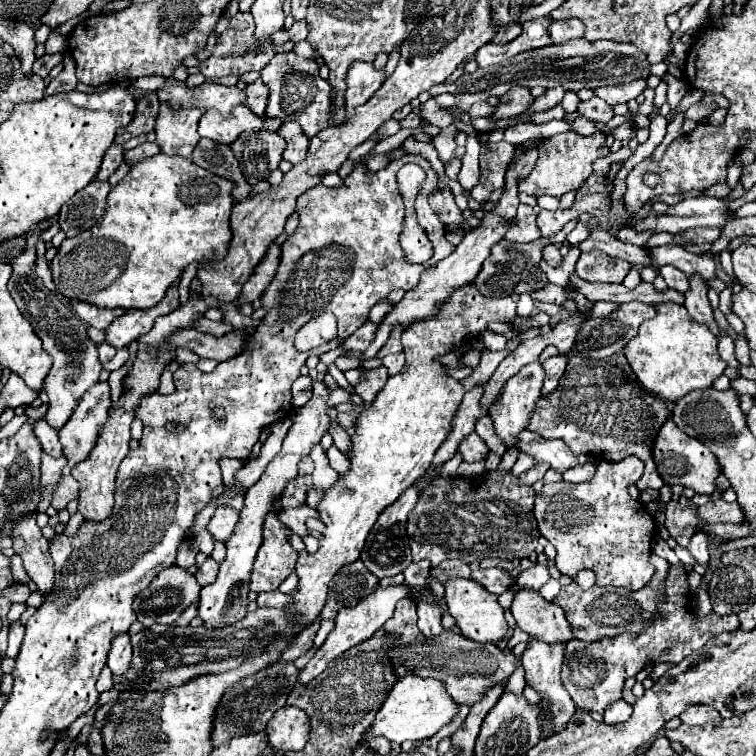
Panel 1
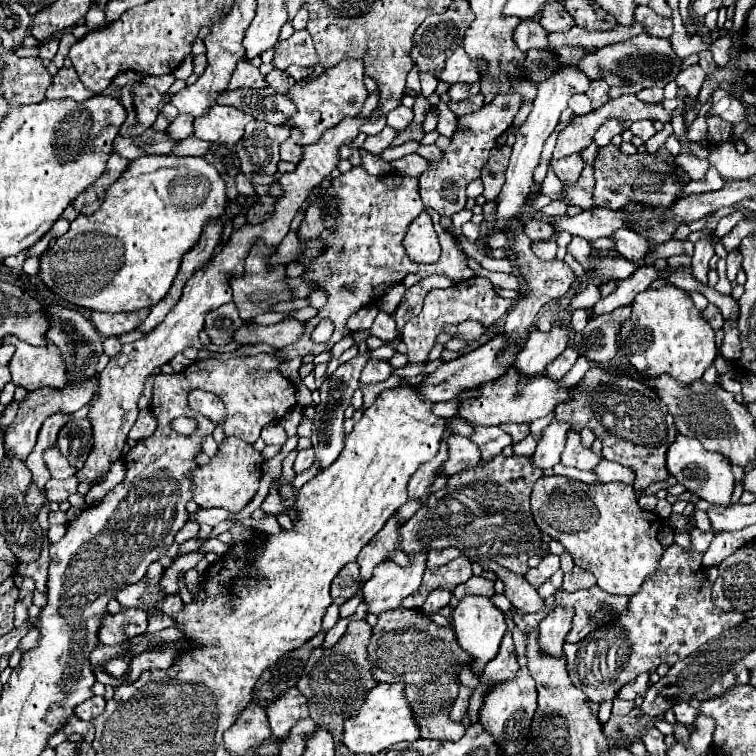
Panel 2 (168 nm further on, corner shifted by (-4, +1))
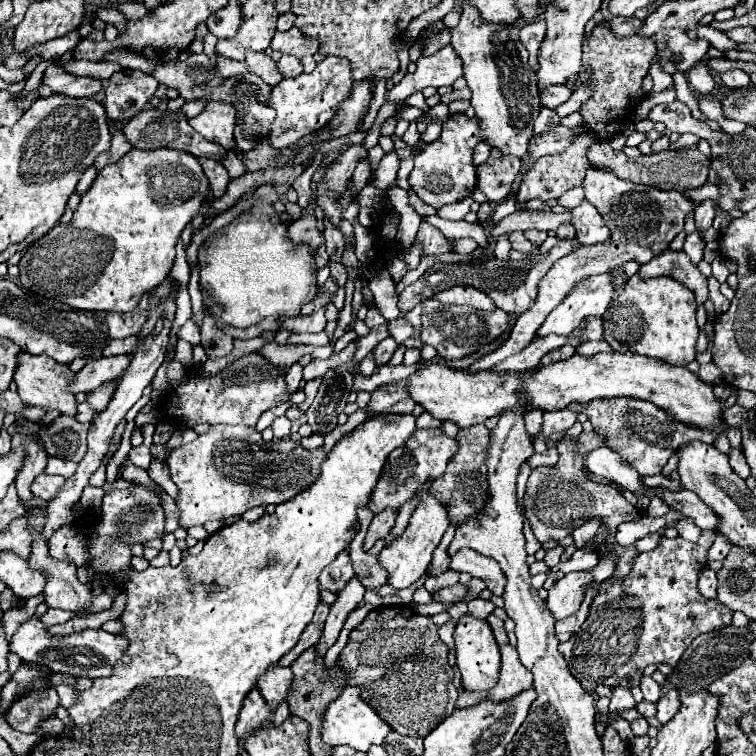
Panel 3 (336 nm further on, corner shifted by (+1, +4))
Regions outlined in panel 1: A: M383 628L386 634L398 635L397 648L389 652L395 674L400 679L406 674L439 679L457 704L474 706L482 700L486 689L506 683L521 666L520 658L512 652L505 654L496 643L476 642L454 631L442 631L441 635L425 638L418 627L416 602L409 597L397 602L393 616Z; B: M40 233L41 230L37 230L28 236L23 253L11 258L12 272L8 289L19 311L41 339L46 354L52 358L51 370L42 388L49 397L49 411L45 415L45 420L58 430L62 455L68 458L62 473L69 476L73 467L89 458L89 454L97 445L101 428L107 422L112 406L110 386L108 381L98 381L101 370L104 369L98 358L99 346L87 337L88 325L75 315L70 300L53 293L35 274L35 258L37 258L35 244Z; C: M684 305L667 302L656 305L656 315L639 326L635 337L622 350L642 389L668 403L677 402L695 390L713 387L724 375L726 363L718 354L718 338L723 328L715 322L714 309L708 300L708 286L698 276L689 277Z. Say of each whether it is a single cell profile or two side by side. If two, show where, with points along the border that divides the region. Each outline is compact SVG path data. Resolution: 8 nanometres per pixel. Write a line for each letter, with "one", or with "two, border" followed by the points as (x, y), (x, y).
A: one
B: two, border (97, 380), (77, 400), (69, 417), (58, 431)
C: two, border (684, 304), (687, 313), (715, 335)

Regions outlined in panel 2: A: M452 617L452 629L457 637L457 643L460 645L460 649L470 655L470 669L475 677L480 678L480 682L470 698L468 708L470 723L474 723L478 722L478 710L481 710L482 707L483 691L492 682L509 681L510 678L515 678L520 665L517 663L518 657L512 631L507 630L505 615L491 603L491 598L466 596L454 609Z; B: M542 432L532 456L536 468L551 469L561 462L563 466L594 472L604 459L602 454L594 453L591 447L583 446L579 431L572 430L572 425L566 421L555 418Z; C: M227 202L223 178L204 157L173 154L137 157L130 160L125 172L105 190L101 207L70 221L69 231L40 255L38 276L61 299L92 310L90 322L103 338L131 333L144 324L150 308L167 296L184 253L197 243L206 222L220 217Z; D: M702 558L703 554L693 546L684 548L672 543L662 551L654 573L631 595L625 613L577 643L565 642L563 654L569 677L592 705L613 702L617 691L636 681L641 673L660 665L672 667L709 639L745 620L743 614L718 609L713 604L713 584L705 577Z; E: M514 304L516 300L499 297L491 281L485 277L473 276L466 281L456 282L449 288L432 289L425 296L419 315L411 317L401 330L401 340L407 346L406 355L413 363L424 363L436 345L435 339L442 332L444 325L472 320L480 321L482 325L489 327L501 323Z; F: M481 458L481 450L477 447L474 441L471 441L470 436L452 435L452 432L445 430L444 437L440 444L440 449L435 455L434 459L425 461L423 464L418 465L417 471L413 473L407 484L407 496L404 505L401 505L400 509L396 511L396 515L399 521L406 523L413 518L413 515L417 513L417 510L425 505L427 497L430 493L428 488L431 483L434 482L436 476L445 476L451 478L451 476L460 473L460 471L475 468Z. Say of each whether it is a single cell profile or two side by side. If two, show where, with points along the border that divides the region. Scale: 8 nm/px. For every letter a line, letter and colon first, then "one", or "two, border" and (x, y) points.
A: two, border (506, 629), (500, 640), (498, 651), (484, 666), (480, 677)
B: two, border (571, 429), (567, 433), (560, 454), (560, 461)
C: two, border (149, 308), (145, 306), (136, 310), (119, 312), (92, 311)
D: one
E: one
F: two, border (451, 433), (445, 441), (445, 457), (437, 468), (437, 475)

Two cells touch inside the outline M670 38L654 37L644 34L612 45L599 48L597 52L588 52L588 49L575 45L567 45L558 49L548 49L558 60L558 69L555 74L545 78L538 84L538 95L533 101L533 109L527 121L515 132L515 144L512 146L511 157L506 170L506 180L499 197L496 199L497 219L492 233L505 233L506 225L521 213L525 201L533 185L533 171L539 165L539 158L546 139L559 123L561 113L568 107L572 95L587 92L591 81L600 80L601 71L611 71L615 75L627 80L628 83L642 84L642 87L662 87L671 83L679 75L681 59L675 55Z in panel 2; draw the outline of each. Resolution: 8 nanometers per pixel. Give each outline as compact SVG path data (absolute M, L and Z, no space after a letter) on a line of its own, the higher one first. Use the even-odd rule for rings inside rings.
M644 34L612 45L599 48L597 52L588 52L581 60L580 68L591 81L600 80L601 71L611 71L627 80L628 83L642 84L642 87L662 87L671 83L679 75L681 59L675 55L670 38L654 37Z
M567 45L558 49L548 49L550 53L558 60L558 69L555 74L549 78L545 78L538 84L538 95L533 101L533 109L527 121L523 123L517 132L515 132L515 144L512 146L511 157L506 170L506 180L499 197L496 199L496 215L497 219L492 228L492 233L505 233L506 225L521 213L525 201L527 201L529 192L533 185L533 171L539 165L539 158L546 139L551 135L553 129L559 123L561 113L568 107L568 101L572 95L587 92L591 79L580 68L580 62L586 57L588 49L575 45L568 47Z

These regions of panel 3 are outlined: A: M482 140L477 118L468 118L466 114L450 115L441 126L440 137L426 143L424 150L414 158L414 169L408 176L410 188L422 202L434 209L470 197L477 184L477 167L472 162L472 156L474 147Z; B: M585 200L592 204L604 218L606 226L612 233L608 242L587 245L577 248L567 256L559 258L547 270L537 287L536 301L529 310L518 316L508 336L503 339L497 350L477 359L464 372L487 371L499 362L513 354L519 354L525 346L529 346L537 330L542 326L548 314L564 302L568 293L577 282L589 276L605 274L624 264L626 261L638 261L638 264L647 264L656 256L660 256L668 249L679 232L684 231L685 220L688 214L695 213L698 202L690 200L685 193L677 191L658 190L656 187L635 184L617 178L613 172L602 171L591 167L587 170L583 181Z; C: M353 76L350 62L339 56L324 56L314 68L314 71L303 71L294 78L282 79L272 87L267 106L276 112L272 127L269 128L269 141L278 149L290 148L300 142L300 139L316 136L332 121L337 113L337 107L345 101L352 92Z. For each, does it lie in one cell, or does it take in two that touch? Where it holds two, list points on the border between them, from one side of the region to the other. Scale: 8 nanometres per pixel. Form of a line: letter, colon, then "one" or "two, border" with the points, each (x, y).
A: one
B: one
C: one

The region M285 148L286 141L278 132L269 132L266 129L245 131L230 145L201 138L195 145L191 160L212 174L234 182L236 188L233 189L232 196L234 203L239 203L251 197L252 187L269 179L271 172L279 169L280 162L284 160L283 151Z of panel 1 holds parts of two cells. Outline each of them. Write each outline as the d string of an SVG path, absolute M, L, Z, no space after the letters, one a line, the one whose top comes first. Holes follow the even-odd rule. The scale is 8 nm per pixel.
M266 129L245 131L230 144L230 147L247 182L251 187L255 187L256 184L269 179L271 172L279 169L280 162L284 160L286 141L278 132L269 132Z
M201 138L195 145L191 160L212 174L234 182L236 185L232 192L234 203L251 197L252 187L242 174L239 162L235 159L230 145Z

